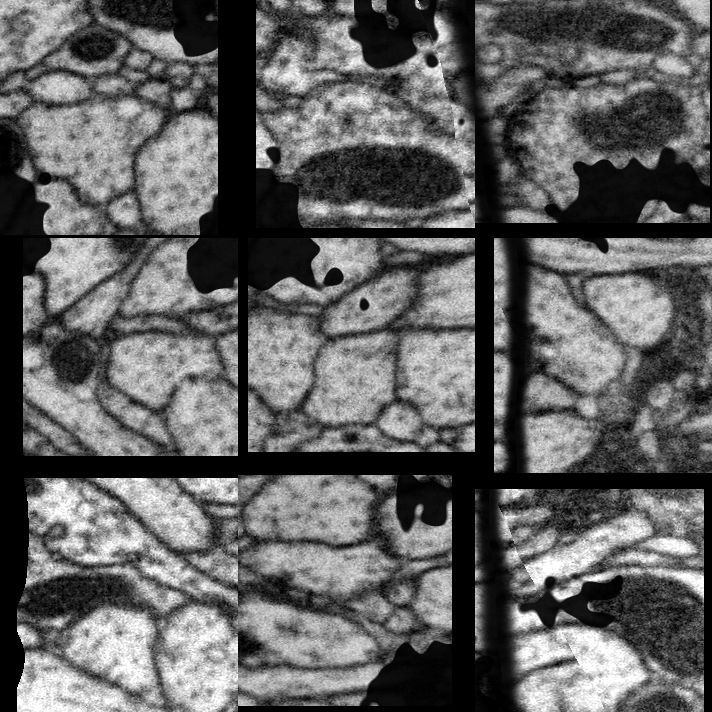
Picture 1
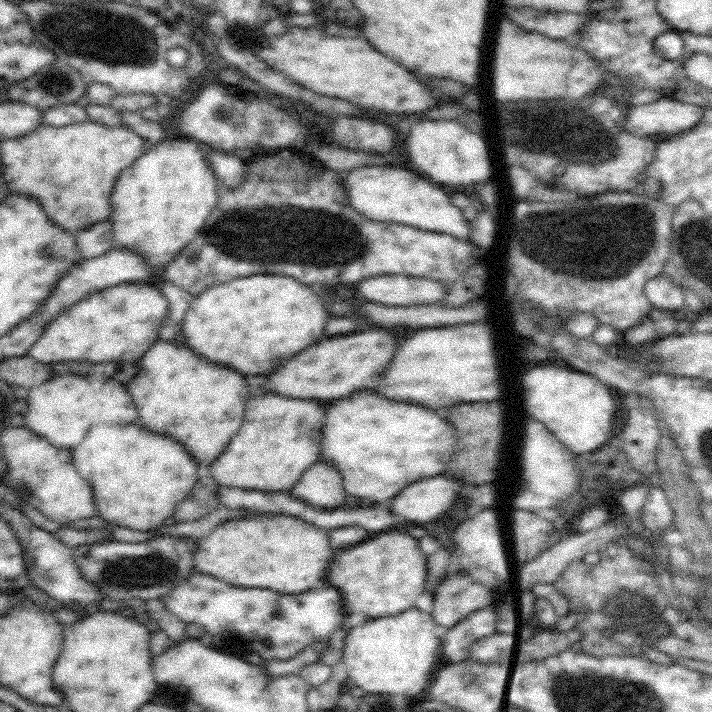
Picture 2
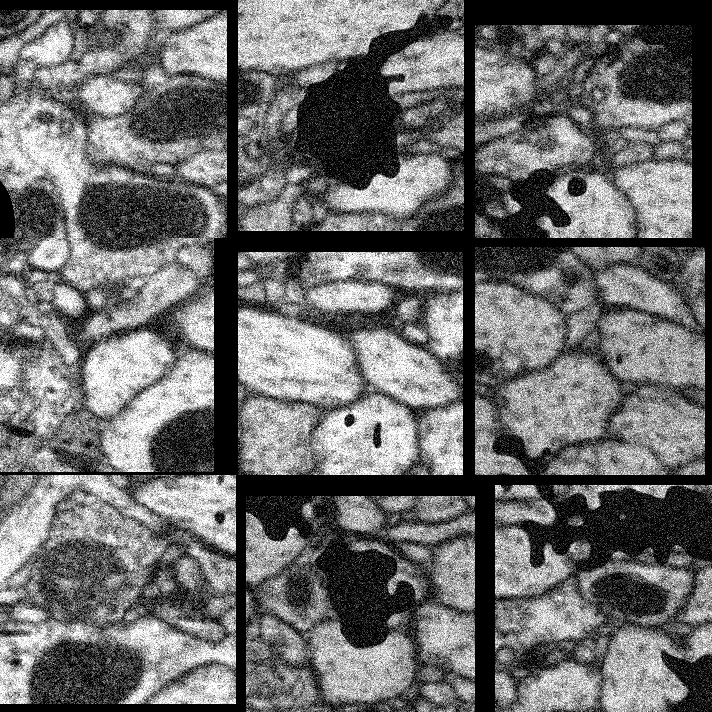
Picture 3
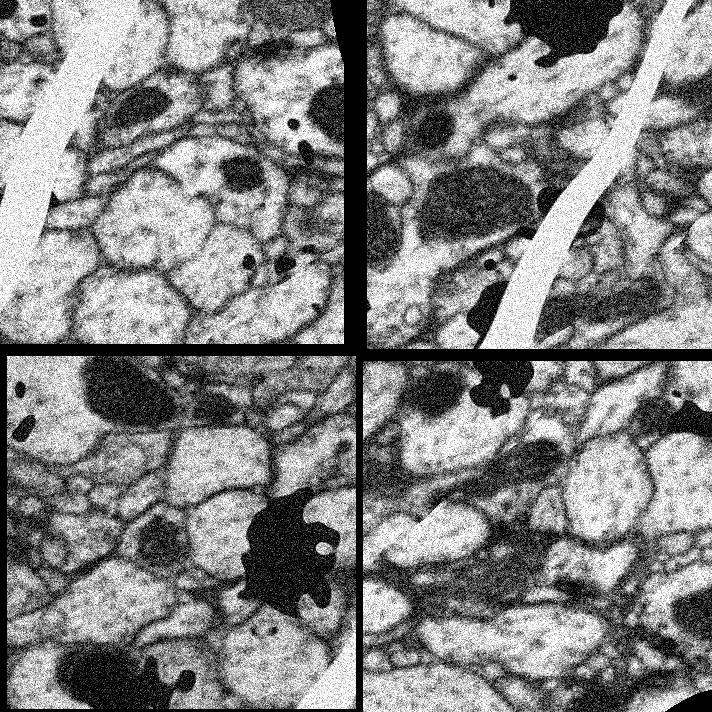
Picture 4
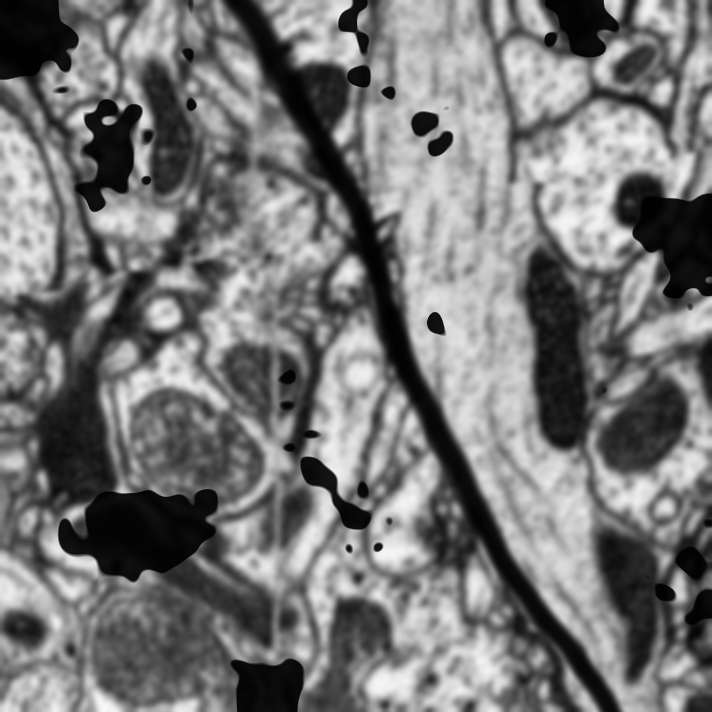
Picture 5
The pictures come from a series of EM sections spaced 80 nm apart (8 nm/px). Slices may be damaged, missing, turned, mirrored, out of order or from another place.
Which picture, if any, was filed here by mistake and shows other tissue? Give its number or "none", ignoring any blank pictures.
5

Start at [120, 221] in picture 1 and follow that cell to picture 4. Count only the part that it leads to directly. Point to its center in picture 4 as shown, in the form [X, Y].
[654, 420]

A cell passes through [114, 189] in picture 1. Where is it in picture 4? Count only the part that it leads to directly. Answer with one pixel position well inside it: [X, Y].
[695, 485]

